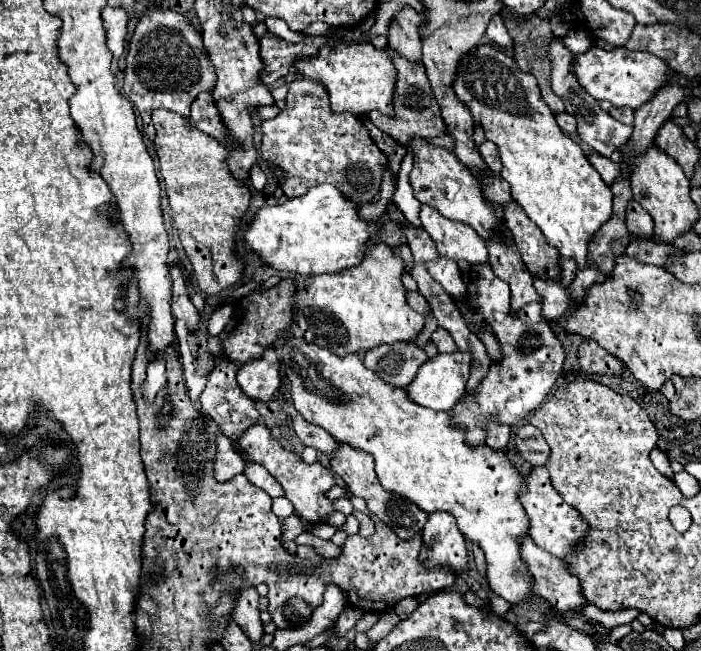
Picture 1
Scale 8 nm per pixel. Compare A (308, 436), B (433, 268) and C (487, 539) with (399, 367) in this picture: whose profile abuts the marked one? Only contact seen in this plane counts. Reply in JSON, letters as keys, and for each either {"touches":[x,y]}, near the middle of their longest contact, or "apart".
{"A":"apart","B":"apart","C":{"touches":[379,376]}}

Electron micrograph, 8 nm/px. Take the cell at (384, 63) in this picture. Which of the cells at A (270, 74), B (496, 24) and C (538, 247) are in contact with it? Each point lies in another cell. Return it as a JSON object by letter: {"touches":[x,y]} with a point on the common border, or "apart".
{"A":{"touches":[308,56]},"B":"apart","C":"apart"}

